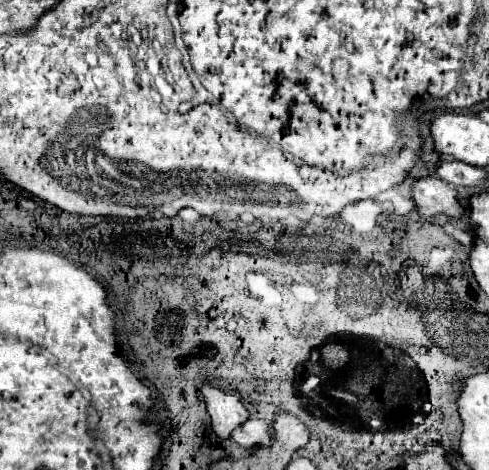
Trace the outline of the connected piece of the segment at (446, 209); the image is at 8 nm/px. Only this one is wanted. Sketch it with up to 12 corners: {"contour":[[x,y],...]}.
{"contour":[[439,178],[413,182],[421,216],[463,218],[457,190]]}

